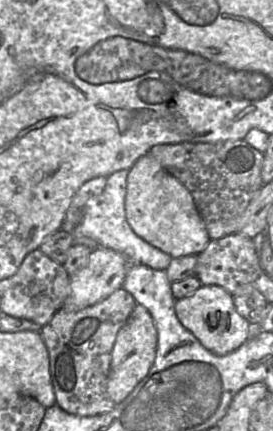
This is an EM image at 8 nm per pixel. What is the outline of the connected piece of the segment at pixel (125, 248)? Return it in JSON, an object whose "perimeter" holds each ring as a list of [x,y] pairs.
{"perimeter":[[[120,170],[107,177],[102,193],[85,205],[81,223],[73,231],[75,236],[84,236],[97,242],[98,248],[111,249],[124,255],[130,264],[145,265],[155,270],[166,270],[172,257],[139,237],[126,220],[125,198],[129,170]]]}

